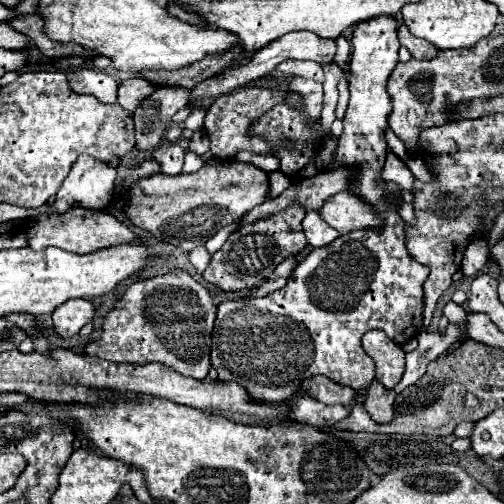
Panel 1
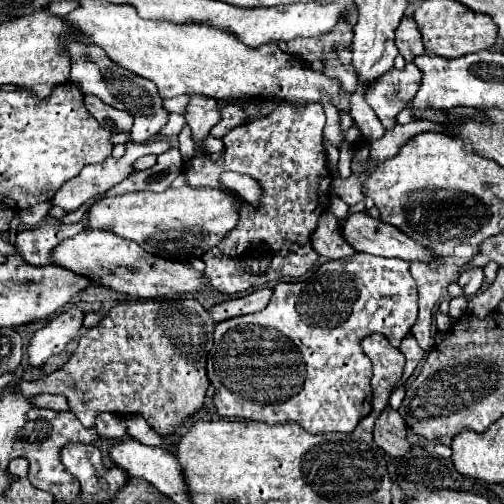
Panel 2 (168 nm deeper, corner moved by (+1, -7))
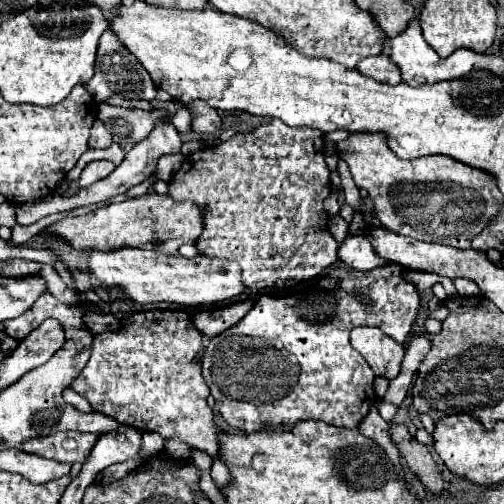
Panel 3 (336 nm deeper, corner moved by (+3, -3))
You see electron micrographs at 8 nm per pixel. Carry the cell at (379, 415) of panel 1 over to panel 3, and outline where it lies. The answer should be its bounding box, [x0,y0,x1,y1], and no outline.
[391,423,445,495]

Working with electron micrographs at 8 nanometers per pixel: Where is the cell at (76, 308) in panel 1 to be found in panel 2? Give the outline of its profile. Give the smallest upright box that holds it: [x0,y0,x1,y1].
[29,307,85,367]

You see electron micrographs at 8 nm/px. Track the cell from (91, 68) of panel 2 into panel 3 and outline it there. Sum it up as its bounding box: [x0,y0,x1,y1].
[85,31,157,101]

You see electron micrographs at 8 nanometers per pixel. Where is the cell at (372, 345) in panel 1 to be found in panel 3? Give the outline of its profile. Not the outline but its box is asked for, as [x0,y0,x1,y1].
[351,327,405,379]

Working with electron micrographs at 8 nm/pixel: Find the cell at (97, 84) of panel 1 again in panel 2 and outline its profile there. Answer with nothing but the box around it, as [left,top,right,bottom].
[85,95,133,133]

